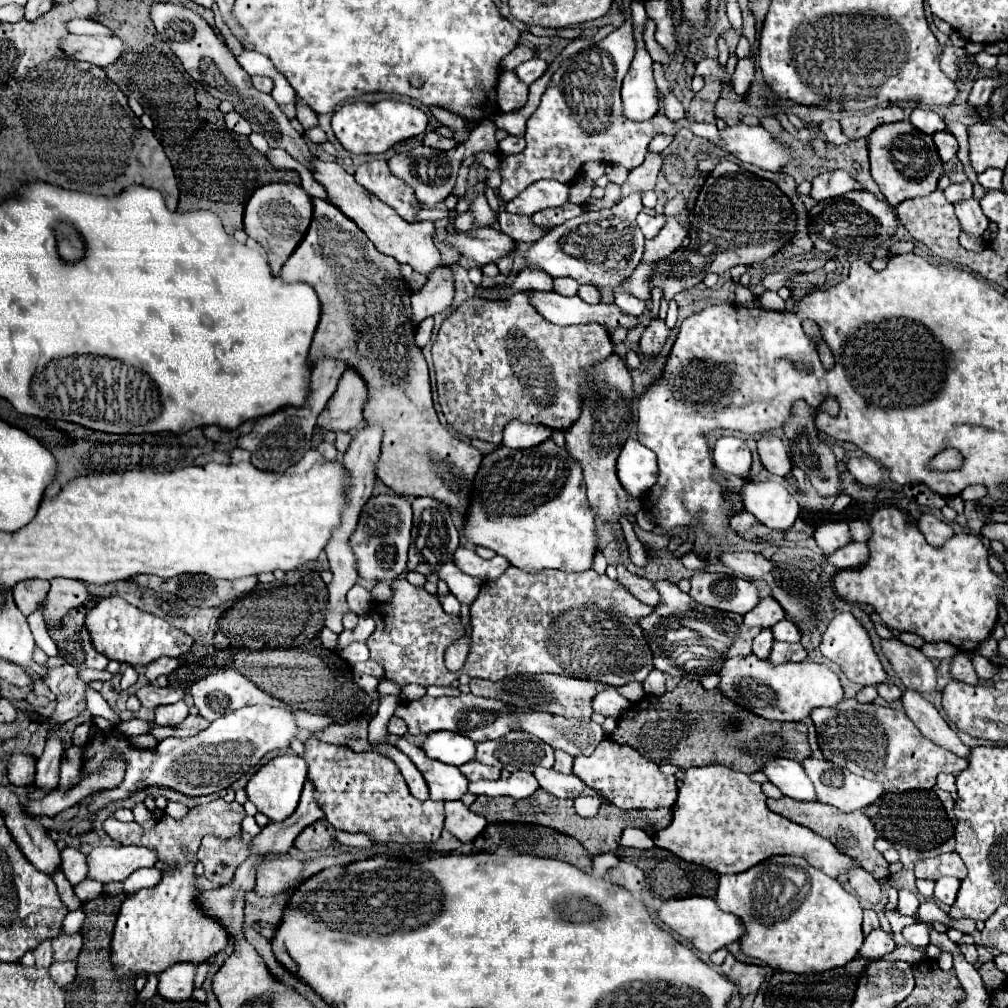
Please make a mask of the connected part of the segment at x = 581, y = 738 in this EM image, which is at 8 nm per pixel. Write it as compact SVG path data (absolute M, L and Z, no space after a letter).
M516 710L516 714L520 716L520 730L538 736L552 748L564 750L570 756L590 756L604 738L604 732L596 722L576 722L534 710Z

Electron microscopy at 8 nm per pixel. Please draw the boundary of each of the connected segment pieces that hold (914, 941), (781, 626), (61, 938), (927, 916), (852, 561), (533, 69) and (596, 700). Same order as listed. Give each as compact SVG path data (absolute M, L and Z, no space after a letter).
M912 924L912 926L906 926L902 930L902 936L906 938L908 944L912 946L928 946L930 940L928 940L928 926L926 924Z
M786 618L772 626L772 634L780 642L800 642L800 630Z
M60 930L56 938L52 938L52 948L54 948L54 960L76 960L78 952L82 948L82 932L76 934L66 934Z
M922 902L920 908L918 908L918 916L924 918L924 922L930 922L930 924L934 924L936 920L942 922L942 910L934 902Z
M852 542L846 548L840 548L840 552L834 552L832 556L826 556L826 558L838 570L852 570L852 568L862 566L870 560L870 548L868 548L868 544Z
M532 58L532 60L524 62L524 64L520 64L514 72L518 74L518 78L520 78L522 82L532 84L534 80L538 80L538 78L546 72L546 62L544 62L542 58Z
M606 686L592 698L592 710L602 716L622 716L630 706L630 700L618 692L614 686Z

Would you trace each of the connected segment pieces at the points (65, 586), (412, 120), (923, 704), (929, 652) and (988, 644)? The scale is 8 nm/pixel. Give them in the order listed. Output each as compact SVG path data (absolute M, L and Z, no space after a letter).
M68 578L50 580L50 592L48 592L46 610L44 610L46 624L60 624L60 618L68 610L82 606L88 596L90 596L90 592L86 590L86 586L82 582L68 580Z
M378 100L374 104L352 102L352 104L344 104L342 108L338 108L332 116L332 130L338 142L352 154L386 152L396 142L422 134L426 126L428 126L426 114L420 108L408 102L400 102L400 100Z
M906 690L904 696L900 698L906 710L906 716L916 724L916 728L932 742L938 746L954 752L956 756L966 758L970 748L962 744L958 734L946 724L946 720L940 716L940 712L918 692Z
M948 642L924 644L920 650L922 650L928 658L938 658L938 660L942 660L942 658L952 658L952 656L958 652L958 648L952 646L952 644L948 644Z
M989 637L979 645L976 653L988 660L994 660L998 658L998 642L994 638Z

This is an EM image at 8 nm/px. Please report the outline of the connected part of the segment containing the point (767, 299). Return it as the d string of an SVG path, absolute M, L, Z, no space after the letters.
M764 290L758 296L758 304L764 310L774 310L774 312L784 312L784 308L786 308L786 302L778 296L778 292L772 292L772 290Z

